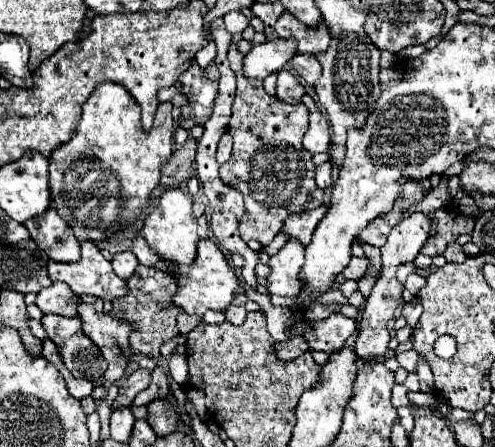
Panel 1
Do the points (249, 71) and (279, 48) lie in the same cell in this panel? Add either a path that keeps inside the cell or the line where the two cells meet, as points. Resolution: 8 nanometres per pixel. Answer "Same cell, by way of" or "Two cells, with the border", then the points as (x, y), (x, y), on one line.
Same cell, by way of (270, 59)

